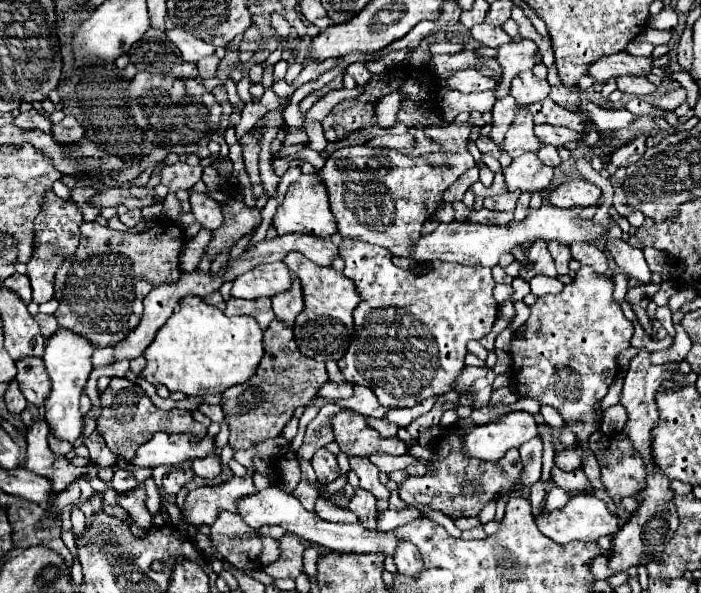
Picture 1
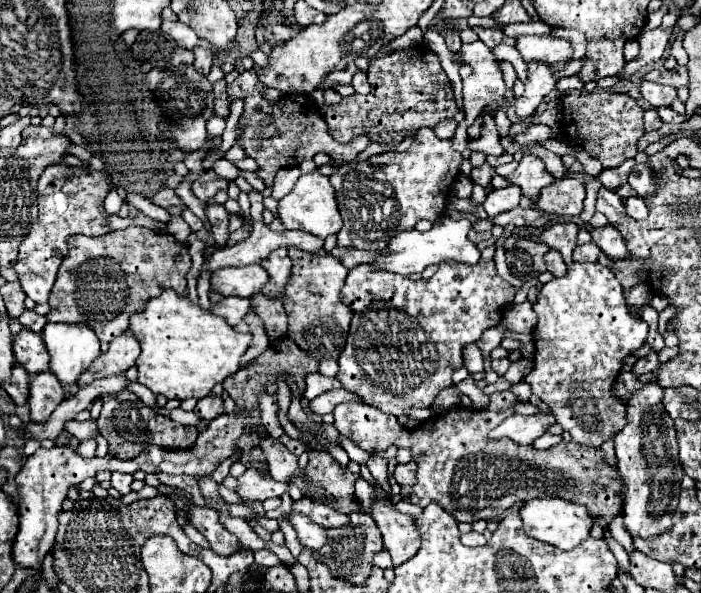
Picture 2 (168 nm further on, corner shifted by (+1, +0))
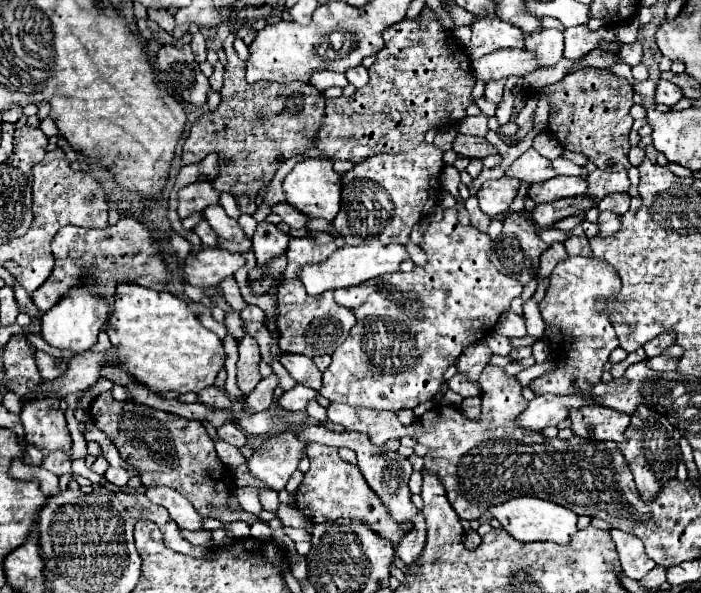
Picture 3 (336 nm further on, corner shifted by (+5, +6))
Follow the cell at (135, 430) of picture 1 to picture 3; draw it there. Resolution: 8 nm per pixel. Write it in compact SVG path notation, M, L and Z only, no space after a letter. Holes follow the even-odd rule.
M112 392L100 394L92 408L90 416L94 418L96 426L116 444L120 450L122 460L128 464L136 466L140 470L140 480L144 486L170 486L184 494L198 514L202 516L212 516L222 522L232 522L232 520L244 520L248 524L258 522L258 518L250 512L230 512L226 506L228 490L234 488L234 482L228 480L230 476L226 474L224 464L216 456L214 442L208 436L206 428L198 420L188 420L170 412L154 410L150 406L126 400L118 402L112 398ZM162 472L164 476L158 476ZM208 502L212 504L212 510L208 508Z

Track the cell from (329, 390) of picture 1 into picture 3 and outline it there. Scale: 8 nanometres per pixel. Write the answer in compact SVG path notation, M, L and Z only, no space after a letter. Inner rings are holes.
M282 354L280 362L298 384L304 384L314 390L322 388L322 372L312 362L312 358L302 354Z

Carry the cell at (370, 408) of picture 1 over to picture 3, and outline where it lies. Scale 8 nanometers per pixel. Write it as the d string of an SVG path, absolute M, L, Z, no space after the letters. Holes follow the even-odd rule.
M296 384L290 392L284 392L282 398L278 398L276 406L282 408L282 410L290 410L290 412L294 412L294 410L306 410L308 402L312 402L316 398L318 398L316 390L310 390L310 388L302 386L302 384Z

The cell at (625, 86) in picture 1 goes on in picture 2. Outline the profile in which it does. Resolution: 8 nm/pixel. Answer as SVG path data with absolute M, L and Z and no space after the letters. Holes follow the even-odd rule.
M642 82L640 90L642 90L644 100L648 100L656 108L658 106L670 106L678 98L676 88L662 86L662 84L654 84L654 82Z

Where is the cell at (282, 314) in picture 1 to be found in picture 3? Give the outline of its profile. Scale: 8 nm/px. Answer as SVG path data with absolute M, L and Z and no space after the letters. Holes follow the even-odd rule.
M260 222L256 226L254 238L252 238L252 248L254 248L254 254L258 258L258 268L268 266L270 260L282 256L288 248L288 242L290 242L288 234L280 232L274 224Z

